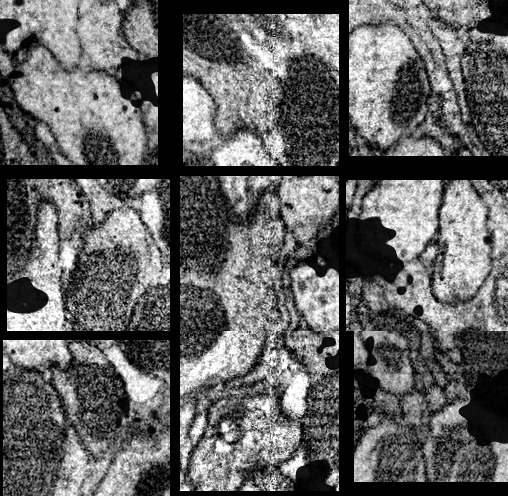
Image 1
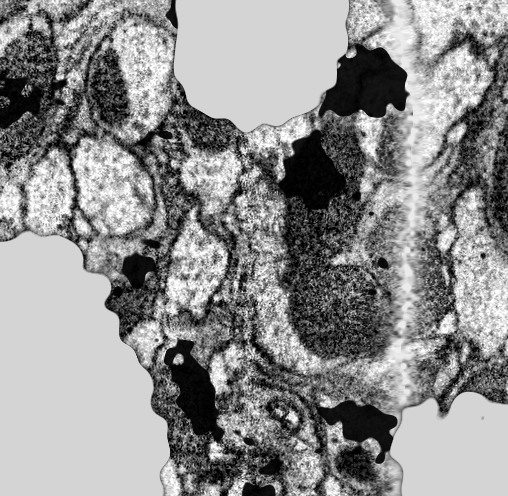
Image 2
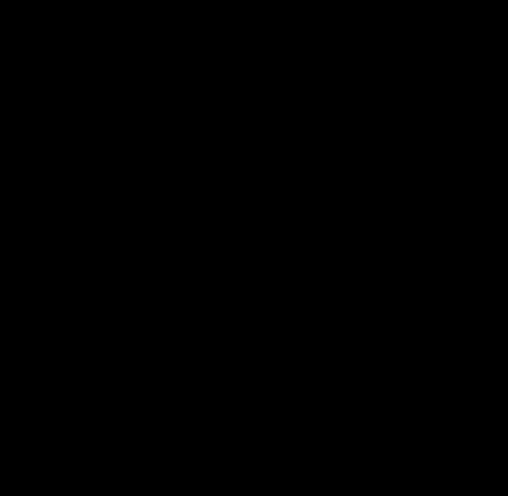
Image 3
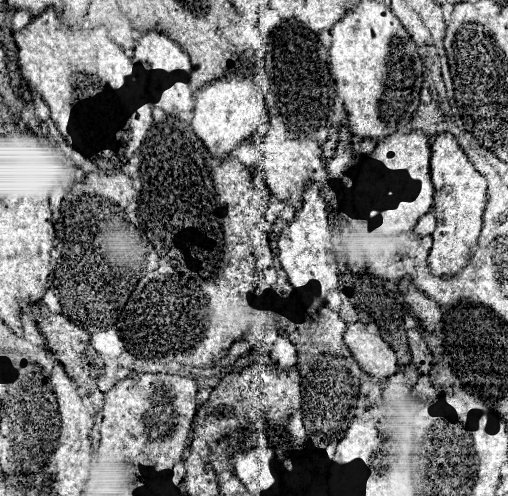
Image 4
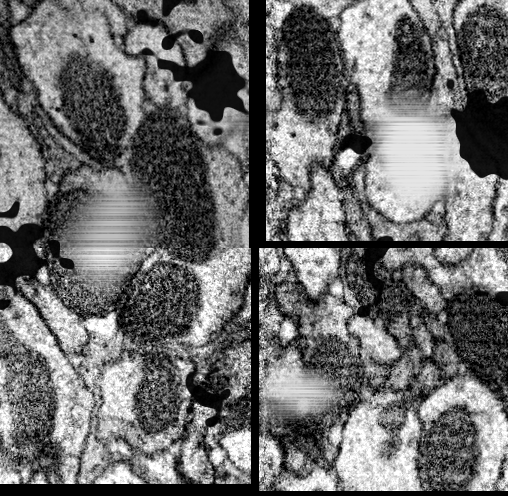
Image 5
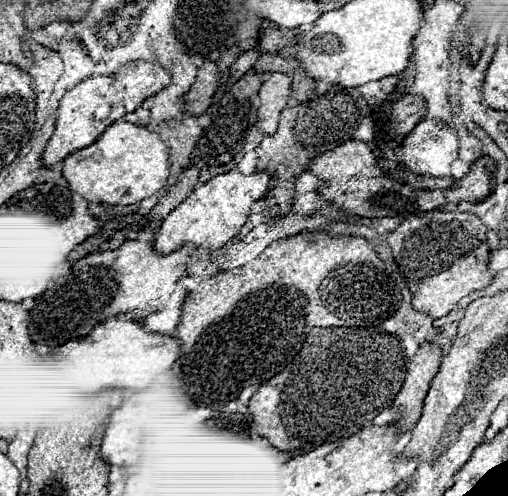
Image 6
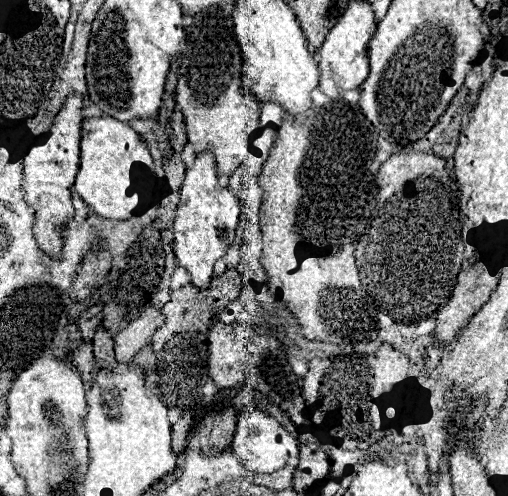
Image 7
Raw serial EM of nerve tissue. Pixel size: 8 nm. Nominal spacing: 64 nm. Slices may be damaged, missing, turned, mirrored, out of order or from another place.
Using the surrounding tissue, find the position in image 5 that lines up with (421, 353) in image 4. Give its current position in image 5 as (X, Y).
(425, 347)

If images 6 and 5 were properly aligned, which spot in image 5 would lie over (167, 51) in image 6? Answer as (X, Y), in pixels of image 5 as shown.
(472, 268)

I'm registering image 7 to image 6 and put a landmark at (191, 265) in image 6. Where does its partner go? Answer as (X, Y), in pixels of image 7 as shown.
(235, 185)

